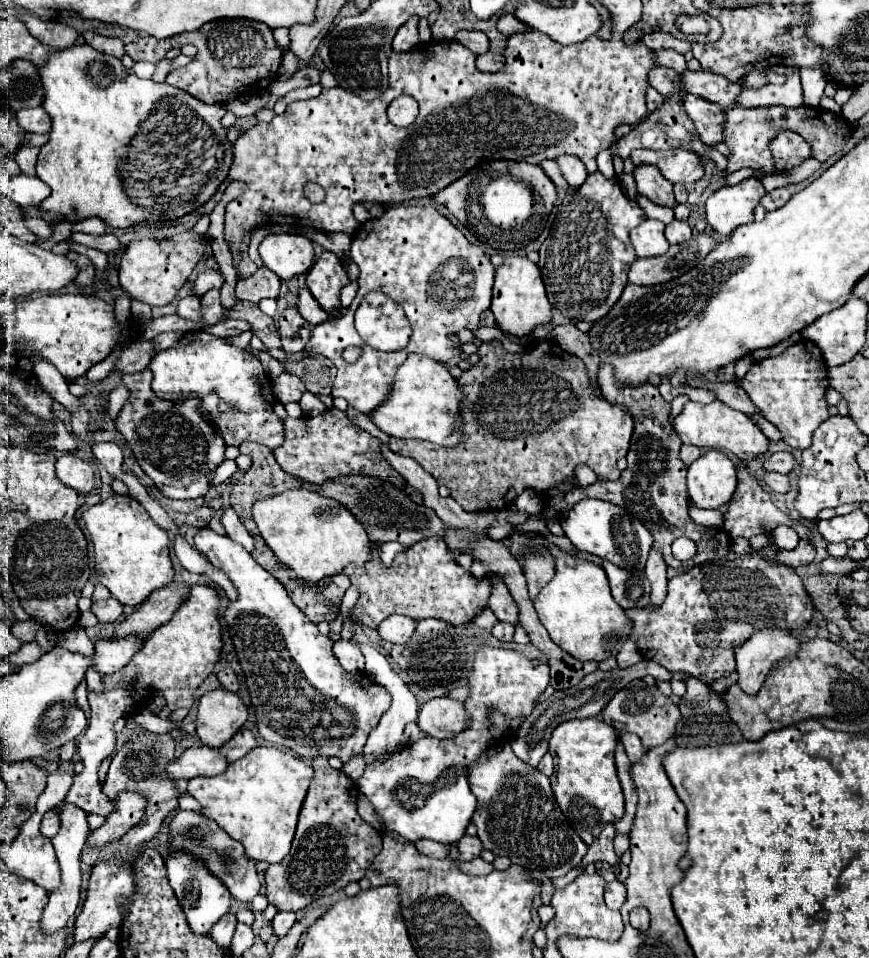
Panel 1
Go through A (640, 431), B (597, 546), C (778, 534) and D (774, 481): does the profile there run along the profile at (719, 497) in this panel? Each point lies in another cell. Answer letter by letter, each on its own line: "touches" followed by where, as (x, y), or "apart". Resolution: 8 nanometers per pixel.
A: touches (687, 486)
B: apart
C: apart
D: apart

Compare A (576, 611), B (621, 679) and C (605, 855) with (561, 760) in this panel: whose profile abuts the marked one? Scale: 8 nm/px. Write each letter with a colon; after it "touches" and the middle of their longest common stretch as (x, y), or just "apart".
A: apart
B: touches (566, 721)
C: touches (601, 832)

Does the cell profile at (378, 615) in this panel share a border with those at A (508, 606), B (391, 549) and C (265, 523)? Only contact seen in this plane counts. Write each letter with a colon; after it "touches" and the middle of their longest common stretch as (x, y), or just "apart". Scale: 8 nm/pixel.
A: touches (491, 590)
B: touches (393, 560)
C: touches (371, 557)

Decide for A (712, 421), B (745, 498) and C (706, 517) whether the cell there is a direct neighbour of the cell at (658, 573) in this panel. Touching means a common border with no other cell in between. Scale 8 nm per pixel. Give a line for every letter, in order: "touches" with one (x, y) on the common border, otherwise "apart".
A: apart
B: apart
C: apart

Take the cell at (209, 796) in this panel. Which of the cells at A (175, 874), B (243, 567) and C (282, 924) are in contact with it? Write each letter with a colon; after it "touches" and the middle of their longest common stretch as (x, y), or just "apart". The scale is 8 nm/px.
A: apart
B: touches (290, 750)
C: apart

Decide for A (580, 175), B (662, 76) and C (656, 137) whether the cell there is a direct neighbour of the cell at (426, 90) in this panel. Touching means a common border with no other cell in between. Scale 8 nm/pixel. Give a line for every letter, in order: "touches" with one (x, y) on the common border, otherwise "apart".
A: touches (576, 156)
B: touches (648, 73)
C: touches (640, 120)

